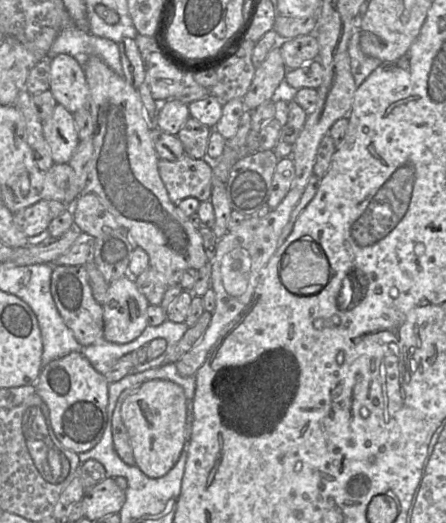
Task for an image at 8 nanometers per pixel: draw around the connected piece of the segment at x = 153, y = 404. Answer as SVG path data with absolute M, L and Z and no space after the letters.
M156 379L149 380L133 386L132 389L133 389L133 394L129 395L122 403L121 416L129 435L130 445L133 451L134 459L136 465L146 476L148 476L149 478L160 478L170 471L170 469L176 464L176 462L178 461L181 455L181 451L184 445L184 436L185 436L185 424L187 417L187 406L186 406L187 398L184 394L183 389L178 384L169 380L156 380Z

